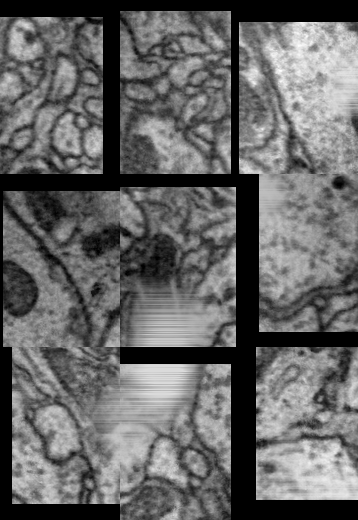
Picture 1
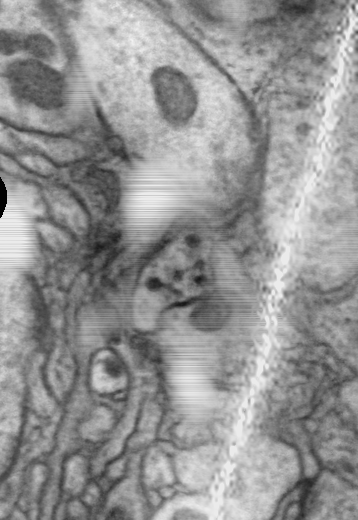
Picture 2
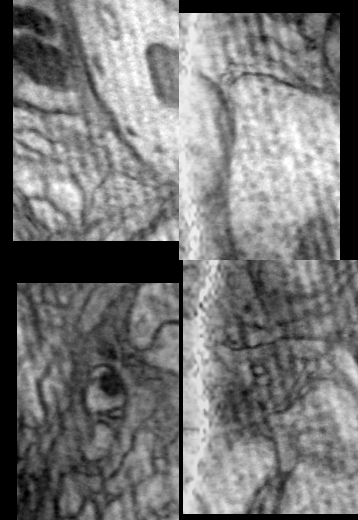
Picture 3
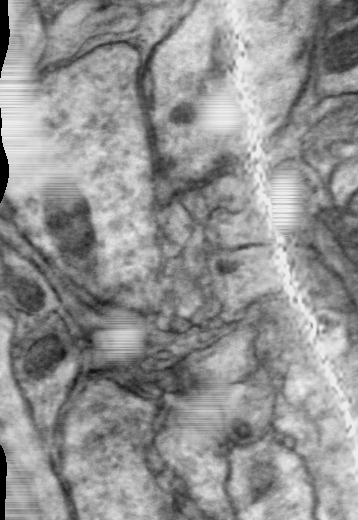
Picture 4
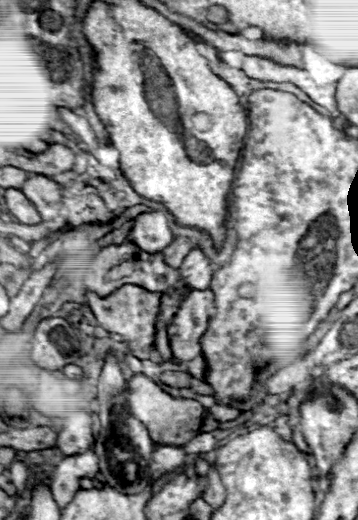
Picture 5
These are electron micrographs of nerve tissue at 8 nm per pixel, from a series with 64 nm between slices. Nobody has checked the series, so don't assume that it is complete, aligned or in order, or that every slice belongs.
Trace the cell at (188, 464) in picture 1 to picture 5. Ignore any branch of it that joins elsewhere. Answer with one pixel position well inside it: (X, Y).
(196, 272)

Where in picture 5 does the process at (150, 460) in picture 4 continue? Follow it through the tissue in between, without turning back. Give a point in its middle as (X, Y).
(215, 496)

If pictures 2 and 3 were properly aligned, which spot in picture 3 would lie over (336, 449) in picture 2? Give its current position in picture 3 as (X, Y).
(313, 443)

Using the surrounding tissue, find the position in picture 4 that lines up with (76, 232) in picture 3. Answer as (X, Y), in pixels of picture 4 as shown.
(341, 214)

